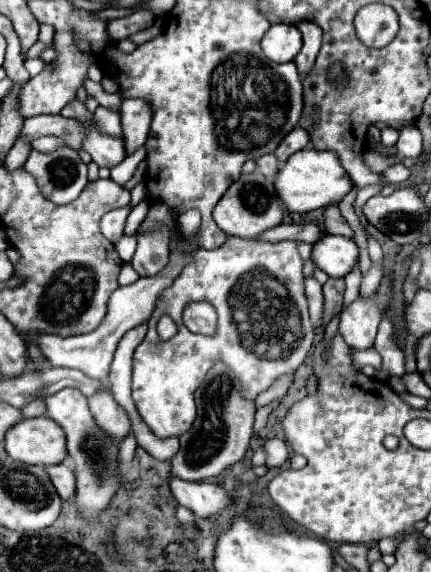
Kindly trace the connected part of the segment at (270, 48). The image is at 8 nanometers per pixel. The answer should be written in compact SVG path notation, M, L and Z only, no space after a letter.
M271 25L269 31L261 39L261 49L265 57L277 63L293 61L295 55L301 51L301 33L295 25Z

